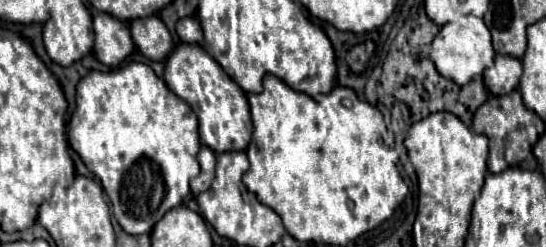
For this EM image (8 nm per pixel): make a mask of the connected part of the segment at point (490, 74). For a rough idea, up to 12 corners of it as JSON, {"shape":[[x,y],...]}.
{"shape":[[497,55],[483,79],[493,95],[519,85],[523,65]]}

